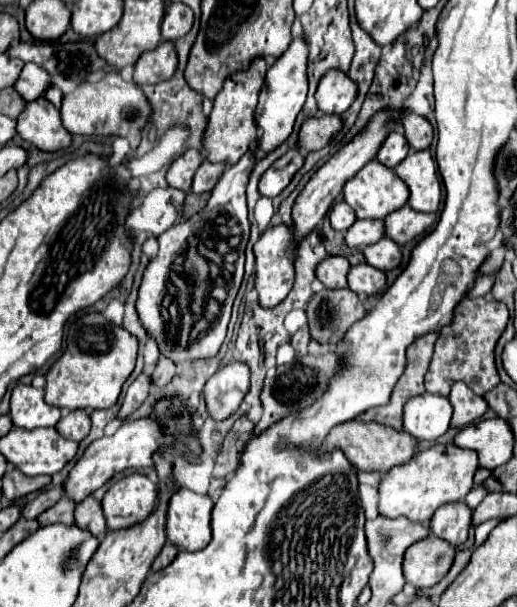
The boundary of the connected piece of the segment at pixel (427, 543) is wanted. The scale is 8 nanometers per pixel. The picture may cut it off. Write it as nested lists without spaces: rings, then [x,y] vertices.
[[[429,536],[421,542],[415,542],[405,552],[405,580],[411,582],[415,588],[435,586],[449,572],[453,558],[455,548],[437,536]]]

